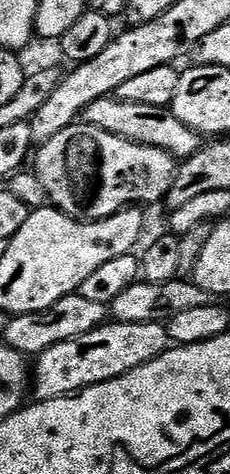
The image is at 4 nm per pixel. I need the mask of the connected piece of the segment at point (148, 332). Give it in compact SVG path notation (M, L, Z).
M161 321L150 322L106 322L101 328L90 330L90 334L82 334L78 338L70 338L70 342L58 342L58 346L50 346L50 350L41 352L34 360L34 396L37 401L53 400L81 392L95 384L106 382L110 378L118 378L146 362L161 356L168 351L170 341L167 327Z

